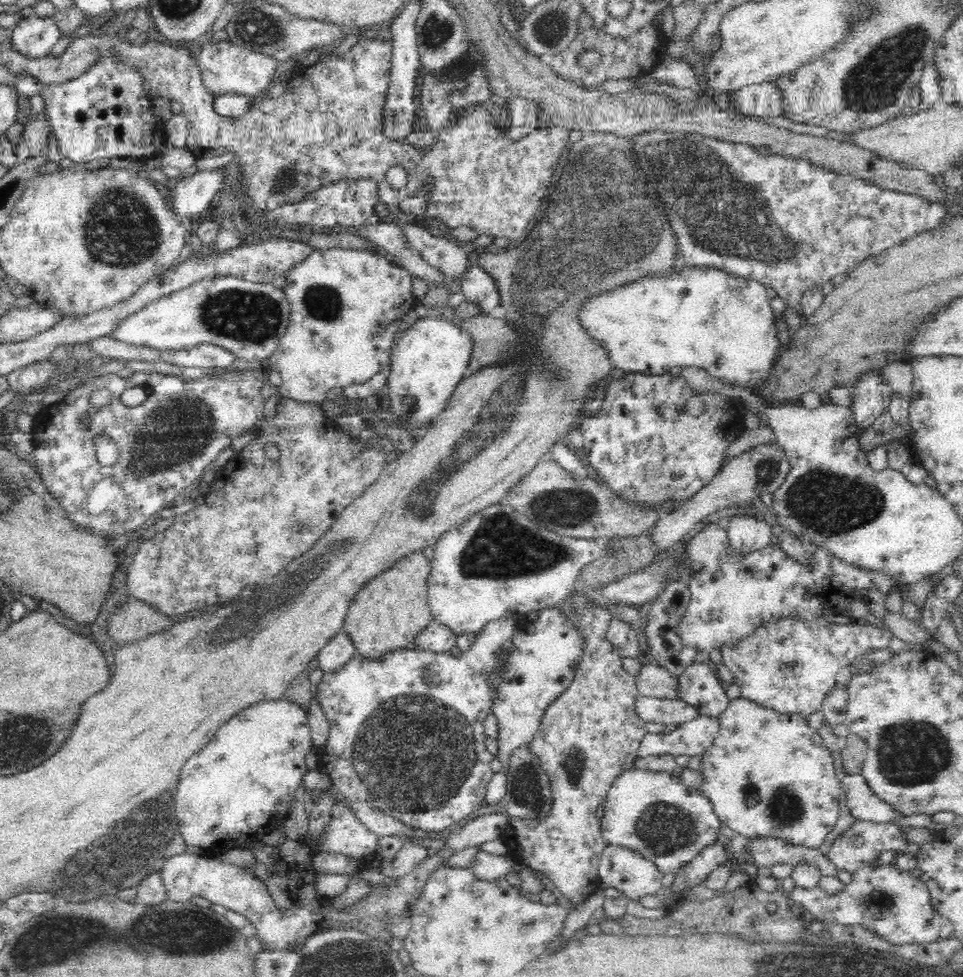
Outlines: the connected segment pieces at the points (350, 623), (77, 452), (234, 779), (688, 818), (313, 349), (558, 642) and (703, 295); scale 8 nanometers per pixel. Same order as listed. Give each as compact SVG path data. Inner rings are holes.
M418 550L400 558L386 572L374 576L350 603L343 630L354 639L357 654L381 657L401 647L411 648L414 637L433 620L427 601L430 560Z
M256 368L256 370L252 370L252 371L248 371L248 369L246 369L246 372L244 372L244 374L238 374L237 371L236 374L232 374L232 371L230 372L230 374L222 374L222 376L212 376L212 378L202 378L202 380L184 380L184 378L180 377L178 378L178 376L164 376L164 374L152 374L152 373L134 373L132 374L132 376L130 376L130 378L122 378L120 375L118 374L107 374L107 375L102 375L100 378L96 378L93 380L92 383L87 382L85 385L79 385L77 386L75 389L72 389L66 396L66 398L64 398L62 401L57 402L56 404L47 404L46 407L41 410L41 412L39 412L38 414L35 415L34 417L34 441L33 441L33 445L34 445L34 449L32 452L32 455L34 457L36 457L36 461L33 462L32 464L35 466L35 469L37 470L37 473L39 474L39 477L41 478L42 483L44 484L44 487L46 487L46 489L48 490L48 493L50 493L50 495L52 495L52 497L55 498L55 501L58 502L58 504L62 507L62 510L64 512L66 512L66 516L73 522L73 525L80 529L80 530L85 530L86 532L91 532L92 534L97 534L98 536L101 536L104 540L112 540L112 538L114 538L114 536L120 536L120 534L126 534L126 532L134 532L134 530L138 530L138 528L140 528L140 526L150 526L150 524L152 524L152 522L156 522L156 520L152 520L152 518L157 518L158 513L160 512L160 510L166 508L166 504L170 504L170 502L174 501L176 496L178 496L179 494L181 494L183 491L189 491L199 480L200 480L200 476L204 476L204 472L206 472L206 470L209 470L213 464L214 464L214 460L216 460L216 458L218 458L218 456L226 449L228 448L228 446L232 447L232 442L234 442L235 438L238 438L239 436L242 436L244 434L248 434L248 431L250 430L250 428L252 428L252 426L255 426L255 424L258 424L260 420L264 419L264 402L266 402L266 399L261 395L261 388L262 385L265 383L266 381L266 371L261 369L261 368ZM135 386L140 386L142 388L148 388L151 390L150 394L148 394L148 398L140 405L134 406L134 407L130 407L130 406L126 406L124 405L124 403L122 403L120 396L122 396L122 392L124 392L124 390L128 389L128 388L134 388ZM102 388L106 388L106 390L110 390L110 402L108 402L108 404L106 404L106 406L102 406L102 408L93 408L90 405L90 393L92 390L102 390ZM86 413L90 413L92 414L92 428L90 428L90 430L88 430L88 432L84 432L84 430L82 430L82 426L80 426L80 418L82 418L83 414ZM98 436L105 436L105 438L109 438L110 441L114 442L114 445L116 445L116 449L118 449L118 453L119 453L119 458L116 458L116 461L114 463L112 463L110 466L101 466L101 464L98 462L97 457L96 457L96 451L95 451L95 439Z
M286 699L258 702L230 718L202 752L190 758L180 774L176 792L175 817L186 846L210 848L215 854L224 848L247 848L260 837L276 831L287 819L289 806L301 780L309 771L306 755L313 747L311 726L306 711Z
M633 766L616 777L609 788L604 802L604 816L600 822L601 833L610 845L622 845L642 853L654 861L664 874L678 872L704 847L722 839L719 832L721 820L716 816L713 804L700 790L686 786L679 778L679 771L672 773L654 772Z
M332 247L330 249L316 249L308 258L298 262L294 268L290 268L284 274L285 284L283 289L286 291L286 297L290 301L290 324L284 334L279 340L279 345L274 351L274 354L267 358L269 362L269 369L276 370L281 374L281 385L279 385L279 392L282 397L290 398L298 402L314 402L321 404L326 400L327 392L331 388L346 388L351 384L365 383L372 378L375 374L381 371L387 372L391 360L392 346L394 346L394 338L398 334L398 322L406 316L408 311L413 308L420 301L414 296L414 276L406 270L396 265L388 256L380 255L374 252L370 247L369 249L343 249Z
M557 607L529 611L519 618L514 636L514 651L510 652L505 677L498 688L498 700L493 714L498 724L498 755L502 771L507 772L510 756L516 748L528 745L539 729L546 708L562 694L574 676L573 668L582 654L579 632L566 621Z
M686 264L680 270L670 270L656 276L644 275L626 286L598 292L582 304L578 322L588 338L608 352L614 368L648 376L668 373L674 366L697 366L724 384L754 388L762 386L762 378L771 369L780 346L776 315L770 307L766 287L715 266Z

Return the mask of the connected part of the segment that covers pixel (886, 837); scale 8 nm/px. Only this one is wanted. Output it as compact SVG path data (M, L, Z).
M856 819L848 830L838 835L835 841L830 844L830 850L828 850L826 856L836 865L837 870L847 870L854 873L862 864L878 858L882 852L904 852L907 843L907 840L901 834L900 827L893 822L876 823Z

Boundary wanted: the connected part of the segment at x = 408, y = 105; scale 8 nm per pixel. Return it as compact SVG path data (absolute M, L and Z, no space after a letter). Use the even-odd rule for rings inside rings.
M419 2L408 4L398 14L398 20L390 24L392 38L391 69L389 78L389 90L386 95L383 108L383 134L388 139L404 141L403 138L412 132L412 123L417 114L417 106L414 103L414 90L416 78L421 60L417 47L417 32L415 26L420 11Z

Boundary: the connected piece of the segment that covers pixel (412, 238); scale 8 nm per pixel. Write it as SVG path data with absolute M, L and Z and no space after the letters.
M402 224L402 235L430 266L457 280L468 270L467 254L462 244L443 234L435 235L427 226Z

